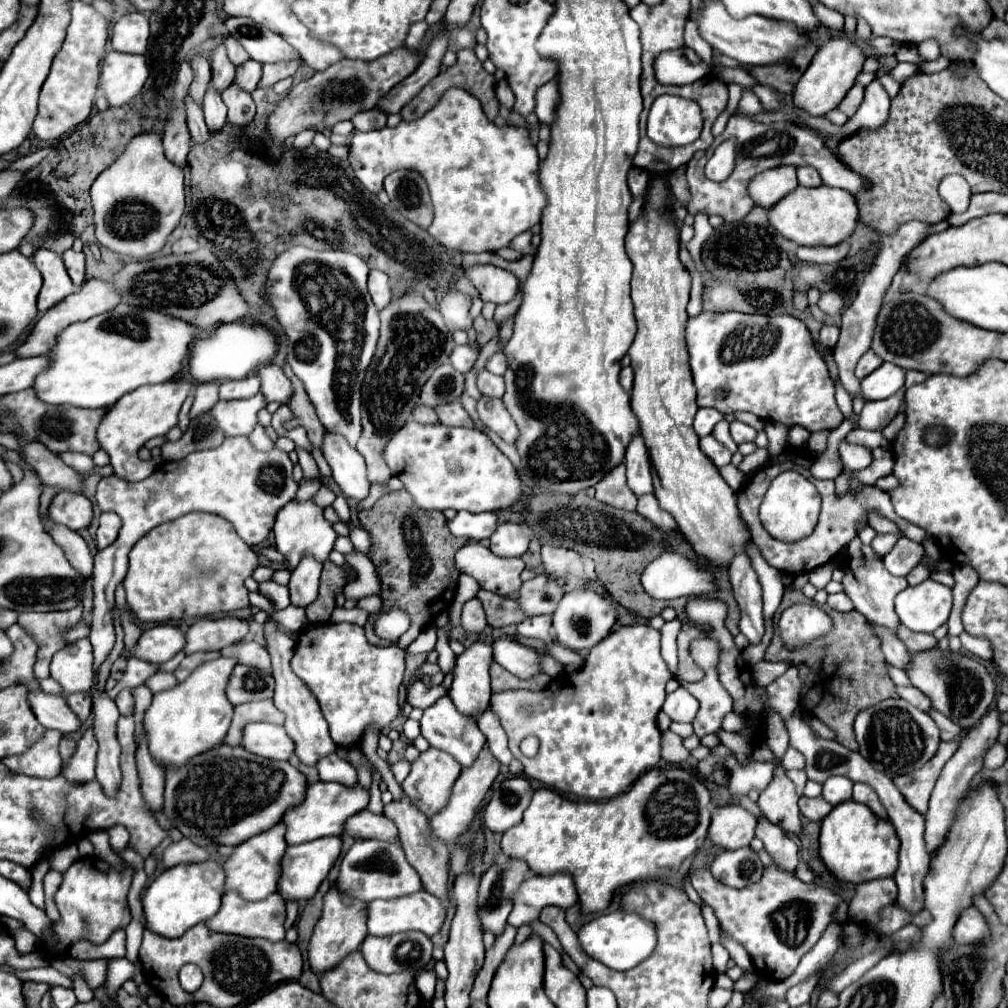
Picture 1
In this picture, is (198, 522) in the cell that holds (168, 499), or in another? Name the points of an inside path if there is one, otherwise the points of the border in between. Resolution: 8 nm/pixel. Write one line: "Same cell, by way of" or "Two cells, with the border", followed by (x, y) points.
Two cells, with the border (147, 533), (163, 523), (175, 521), (175, 519), (195, 511), (212, 513), (223, 517), (223, 519), (231, 522), (233, 529), (237, 533)

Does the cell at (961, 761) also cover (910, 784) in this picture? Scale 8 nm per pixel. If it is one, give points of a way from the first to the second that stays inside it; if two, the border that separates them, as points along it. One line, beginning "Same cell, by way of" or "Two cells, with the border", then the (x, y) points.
Two cells, with the border (924, 814), (927, 814), (931, 793), (935, 788), (941, 771), (947, 764), (947, 761), (957, 752), (961, 740)

